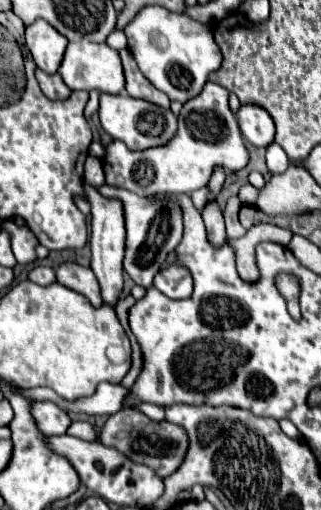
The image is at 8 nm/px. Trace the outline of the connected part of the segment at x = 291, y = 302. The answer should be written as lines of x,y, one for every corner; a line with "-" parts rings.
280,273
280,277
276,279
276,287
282,293
282,297
288,303
288,311
294,319
300,317
300,307
298,307
298,293
300,293
300,285
298,285
298,277
290,275
290,273

